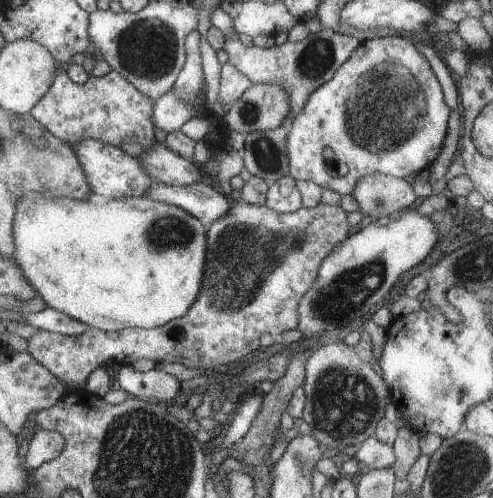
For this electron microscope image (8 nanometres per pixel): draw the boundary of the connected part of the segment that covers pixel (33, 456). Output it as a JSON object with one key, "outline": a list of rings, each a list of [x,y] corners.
{"outline":[[[36,428],[22,449],[25,467],[31,472],[41,464],[57,459],[64,447],[65,438],[60,433]]]}

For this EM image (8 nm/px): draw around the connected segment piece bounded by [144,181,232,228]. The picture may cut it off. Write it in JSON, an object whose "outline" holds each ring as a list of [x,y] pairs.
{"outline":[[[201,181],[184,186],[152,183],[144,197],[181,208],[197,218],[206,228],[224,216],[232,202],[229,196],[220,194]]]}

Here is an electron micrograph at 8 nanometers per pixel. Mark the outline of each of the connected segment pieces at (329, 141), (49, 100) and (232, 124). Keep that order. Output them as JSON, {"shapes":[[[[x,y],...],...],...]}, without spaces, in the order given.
{"shapes":[[[[399,34],[391,37],[380,37],[361,42],[350,58],[342,63],[336,74],[321,87],[318,87],[307,100],[302,112],[293,118],[290,124],[290,132],[287,136],[287,155],[289,156],[290,176],[298,181],[310,181],[323,189],[337,192],[340,196],[351,194],[356,183],[363,177],[374,173],[392,175],[393,177],[412,179],[438,158],[441,153],[444,139],[446,138],[451,108],[446,104],[442,85],[428,60],[421,53],[420,47],[410,39],[402,38]]],[[[59,66],[49,91],[29,113],[69,145],[80,139],[96,139],[114,147],[140,144],[150,148],[158,142],[152,118],[154,103],[114,70],[101,77],[89,76],[84,84],[79,85],[68,77],[66,68]]],[[[264,83],[253,84],[241,94],[241,97],[231,104],[228,113],[223,116],[226,126],[239,133],[253,133],[254,131],[269,131],[277,129],[287,117],[291,106],[289,96],[284,89],[276,85],[267,85]]]]}

